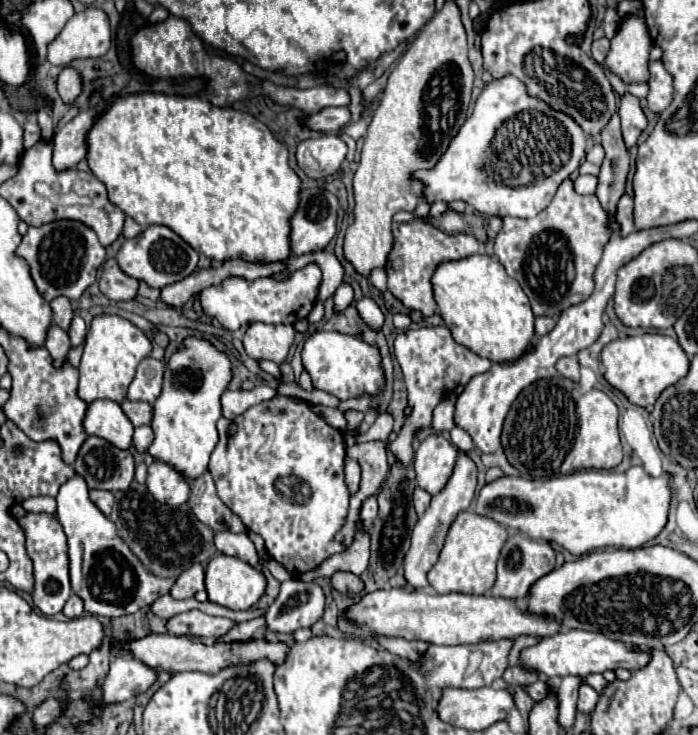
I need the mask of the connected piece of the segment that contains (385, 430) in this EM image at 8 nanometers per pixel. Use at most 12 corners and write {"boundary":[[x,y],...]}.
{"boundary":[[388,413],[374,421],[368,433],[352,437],[345,433],[346,446],[384,439],[392,433]]}

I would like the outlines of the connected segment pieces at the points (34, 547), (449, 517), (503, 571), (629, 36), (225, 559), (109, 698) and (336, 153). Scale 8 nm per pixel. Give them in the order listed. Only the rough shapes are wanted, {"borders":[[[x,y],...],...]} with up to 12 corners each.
{"borders":[[[54,515],[18,519],[34,561],[34,605],[48,617],[72,595]],[[460,453],[450,481],[418,519],[404,559],[412,589],[428,587],[456,515],[470,507],[476,465]],[[512,533],[490,593],[522,601],[556,567],[548,541]],[[626,17],[606,67],[626,85],[648,83],[652,41],[642,17]],[[236,557],[206,567],[208,601],[248,611],[264,575]],[[116,657],[100,685],[104,703],[148,691],[158,669]],[[336,135],[298,145],[298,167],[310,179],[334,175],[346,157]]]}

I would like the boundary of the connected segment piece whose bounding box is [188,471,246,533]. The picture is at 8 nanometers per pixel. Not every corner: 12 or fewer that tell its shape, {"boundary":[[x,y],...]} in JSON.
{"boundary":[[206,471],[192,481],[188,505],[214,531],[246,527],[216,495]]}

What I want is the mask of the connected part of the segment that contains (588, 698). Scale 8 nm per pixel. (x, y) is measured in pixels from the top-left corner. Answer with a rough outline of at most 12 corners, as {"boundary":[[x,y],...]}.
{"boundary":[[590,685],[580,687],[578,711],[592,713],[598,693]]}

